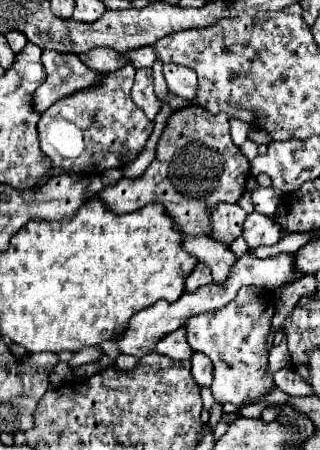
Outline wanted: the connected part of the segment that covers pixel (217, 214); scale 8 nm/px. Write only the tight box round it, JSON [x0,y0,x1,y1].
[212,203,246,243]

